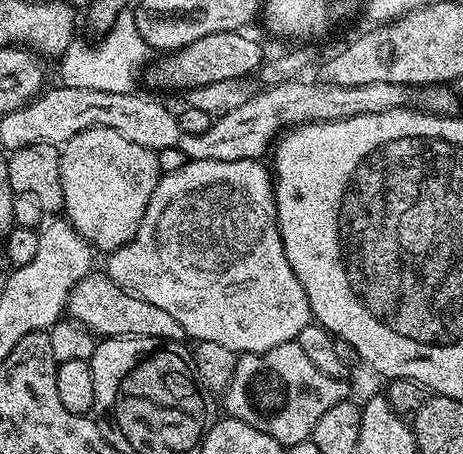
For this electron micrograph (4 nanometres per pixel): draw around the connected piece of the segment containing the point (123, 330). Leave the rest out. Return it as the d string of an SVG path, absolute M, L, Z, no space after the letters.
M99 270L89 272L73 286L68 295L66 312L97 338L137 336L177 342L185 339L182 326L178 326L178 322L170 314L166 314L166 310L161 310L134 294L126 294L122 286L115 284L107 274Z

